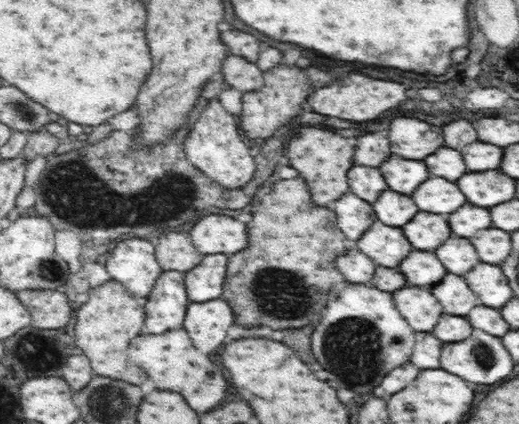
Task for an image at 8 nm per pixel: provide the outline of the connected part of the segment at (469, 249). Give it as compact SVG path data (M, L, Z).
M451 236L434 253L437 254L438 259L447 268L448 273L462 277L480 261L477 249L467 238Z

